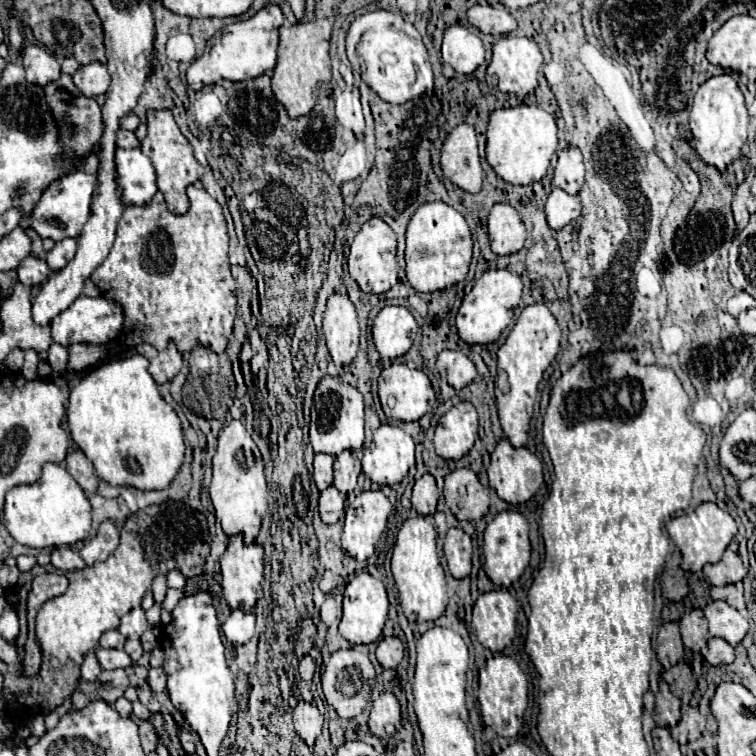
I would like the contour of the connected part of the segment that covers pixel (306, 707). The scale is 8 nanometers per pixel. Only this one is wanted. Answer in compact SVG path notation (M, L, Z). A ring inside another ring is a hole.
M300 700L292 716L294 716L294 726L298 736L313 749L316 738L320 736L320 730L322 730L322 714L314 704Z

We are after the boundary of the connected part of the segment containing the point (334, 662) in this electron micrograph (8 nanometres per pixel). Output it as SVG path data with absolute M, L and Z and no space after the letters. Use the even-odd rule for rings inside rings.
M354 648L332 652L322 674L322 690L324 690L326 702L338 712L340 718L354 718L362 714L362 710L370 702L370 688L374 682L376 682L376 672L368 654Z

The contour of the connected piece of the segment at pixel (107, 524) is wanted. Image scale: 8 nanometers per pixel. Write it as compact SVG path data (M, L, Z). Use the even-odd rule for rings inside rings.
M104 520L96 532L96 536L80 548L80 556L86 560L86 564L102 562L106 560L120 542L120 530L114 520Z

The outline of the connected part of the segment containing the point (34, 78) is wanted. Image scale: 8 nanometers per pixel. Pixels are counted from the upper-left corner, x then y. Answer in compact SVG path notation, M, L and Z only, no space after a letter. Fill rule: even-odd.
M28 46L22 52L22 64L26 70L26 80L30 84L46 86L60 78L58 60L44 46Z

